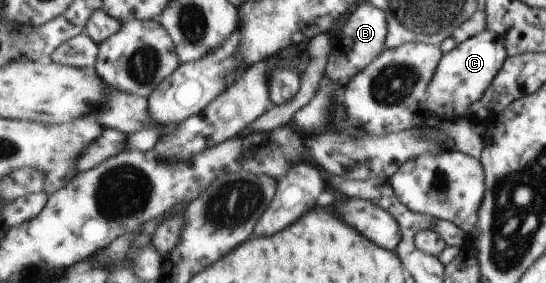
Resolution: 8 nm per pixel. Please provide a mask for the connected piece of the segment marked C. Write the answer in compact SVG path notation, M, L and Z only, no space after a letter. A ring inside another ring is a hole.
M490 30L469 38L456 49L444 54L428 90L430 112L444 118L468 116L471 106L485 96L508 58L507 38Z

